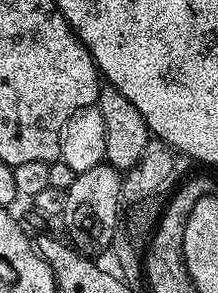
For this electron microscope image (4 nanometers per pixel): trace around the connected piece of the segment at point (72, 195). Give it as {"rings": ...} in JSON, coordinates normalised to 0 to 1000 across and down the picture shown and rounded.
{"rings":[[[463,553],[394,587],[353,590],[335,628],[298,648],[298,710],[271,747],[298,758],[298,788],[317,799],[307,816],[335,853],[445,877],[463,853],[482,857],[505,840],[518,802],[546,788],[546,737],[564,720],[550,672],[560,608],[560,587],[500,556]]]}

